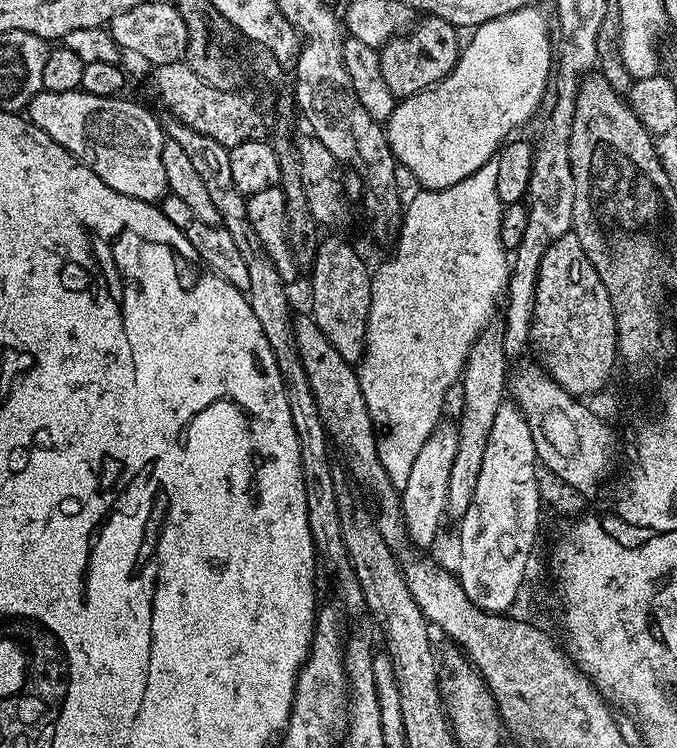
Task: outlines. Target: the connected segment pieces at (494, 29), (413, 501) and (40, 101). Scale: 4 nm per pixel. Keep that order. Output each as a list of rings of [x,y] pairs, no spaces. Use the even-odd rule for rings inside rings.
[[[525,6],[514,10],[510,14],[506,14],[502,18],[494,18],[490,22],[478,25],[471,33],[472,36],[463,45],[460,58],[457,60],[452,73],[433,88],[422,90],[413,96],[403,97],[397,103],[396,109],[390,114],[390,118],[386,121],[386,135],[390,150],[398,161],[399,167],[404,168],[420,183],[419,187],[424,190],[442,190],[446,186],[454,186],[458,182],[462,182],[462,178],[470,178],[470,174],[474,174],[478,170],[478,166],[482,166],[487,160],[493,159],[496,153],[500,151],[502,145],[513,135],[515,128],[520,128],[536,111],[540,108],[540,103],[544,100],[544,91],[548,88],[548,75],[554,72],[554,36],[548,33],[548,20],[536,8]]]
[[[447,422],[437,424],[430,438],[426,438],[426,446],[422,446],[418,458],[414,458],[414,467],[410,470],[410,479],[406,481],[406,486],[399,489],[404,525],[408,531],[408,543],[420,550],[428,550],[428,547],[435,542],[436,535],[440,532],[440,523],[446,520],[450,472],[458,450],[457,425],[447,424]]]
[[[83,90],[42,91],[29,102],[27,119],[46,130],[58,146],[77,156],[110,190],[130,198],[159,202],[169,195],[166,166],[162,166],[162,146],[166,128],[148,108],[120,96],[99,96]]]

